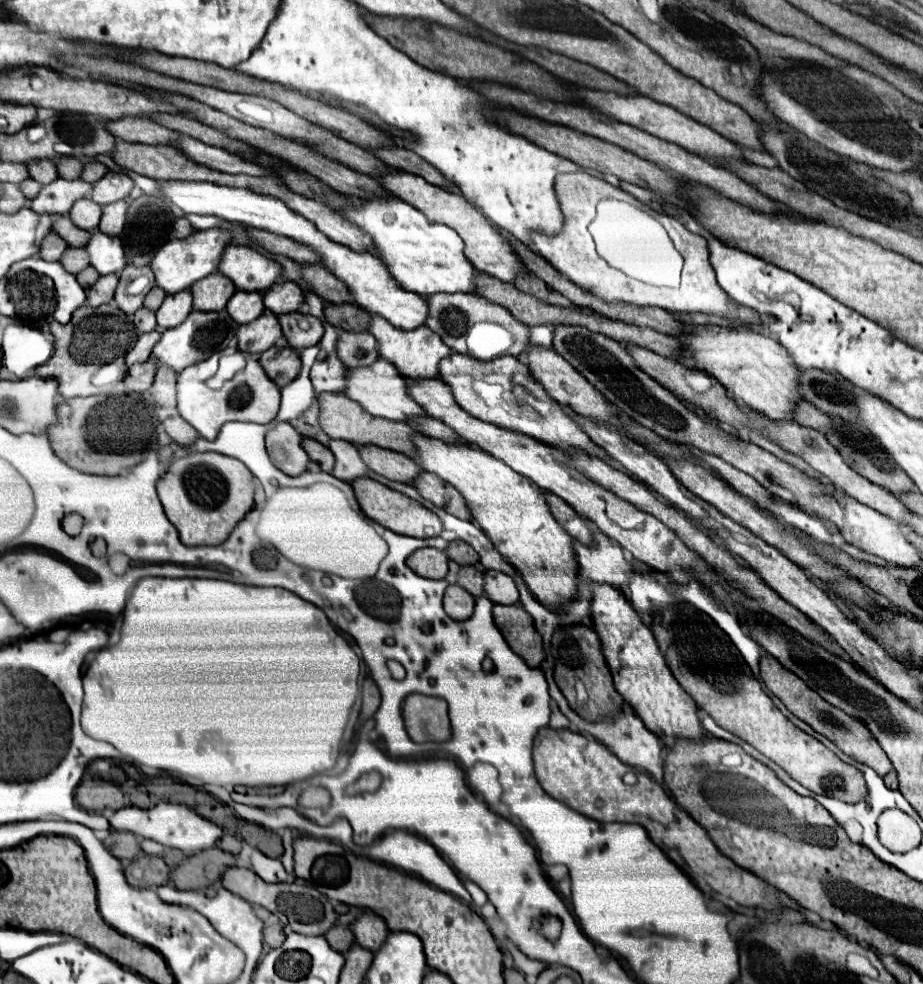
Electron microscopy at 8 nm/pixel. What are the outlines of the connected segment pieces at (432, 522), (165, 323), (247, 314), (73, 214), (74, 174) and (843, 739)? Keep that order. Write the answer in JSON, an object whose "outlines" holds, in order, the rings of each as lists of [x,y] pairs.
{"outlines":[[[[360,477],[360,479],[352,481],[352,489],[354,489],[354,495],[358,499],[362,513],[368,519],[380,523],[382,527],[392,529],[394,533],[410,535],[410,537],[438,537],[442,533],[442,523],[432,511],[422,507],[418,501],[414,501],[414,499],[402,495],[402,493],[396,493],[390,487],[378,483],[370,477]]],[[[180,291],[180,295],[166,295],[164,303],[156,311],[156,319],[162,329],[168,329],[180,325],[190,311],[192,311],[192,295],[190,291]]],[[[236,291],[228,305],[226,305],[226,311],[228,315],[236,321],[236,323],[250,323],[254,321],[262,311],[264,311],[264,305],[262,305],[262,293],[246,293],[246,291]]],[[[80,199],[72,205],[68,217],[72,219],[72,223],[84,231],[94,231],[100,223],[100,215],[102,215],[102,207],[92,203],[90,199]]],[[[56,155],[52,159],[52,163],[58,171],[58,177],[62,177],[62,179],[78,179],[80,177],[80,171],[82,171],[80,159],[70,157],[70,155]]],[[[766,655],[760,659],[760,677],[764,681],[764,685],[804,723],[808,723],[814,731],[818,731],[820,735],[828,737],[840,751],[844,751],[848,757],[854,757],[856,761],[872,767],[880,777],[884,777],[886,773],[892,771],[892,763],[888,759],[888,755],[882,751],[882,747],[878,745],[878,741],[874,739],[874,735],[868,731],[868,727],[864,727],[864,723],[860,723],[860,719],[846,715],[844,711],[832,707],[830,703],[824,703],[824,699],[820,699],[820,695],[816,695],[816,691],[812,691],[796,673],[788,671],[786,667],[780,665],[778,659],[772,659],[772,655]]]]}

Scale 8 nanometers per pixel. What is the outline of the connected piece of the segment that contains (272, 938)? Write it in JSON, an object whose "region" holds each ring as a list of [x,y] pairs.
{"region":[[[280,923],[264,927],[264,941],[268,947],[280,947],[284,943],[284,939],[286,939],[286,935],[284,935],[284,927]]]}

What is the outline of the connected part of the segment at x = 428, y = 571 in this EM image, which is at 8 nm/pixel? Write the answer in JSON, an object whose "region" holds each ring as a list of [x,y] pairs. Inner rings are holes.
{"region":[[[426,547],[426,549],[416,549],[408,559],[408,567],[426,579],[444,579],[448,573],[448,557],[444,551]]]}

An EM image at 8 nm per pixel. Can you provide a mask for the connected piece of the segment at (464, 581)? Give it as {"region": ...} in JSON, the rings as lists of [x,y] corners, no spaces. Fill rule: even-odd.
{"region":[[[464,565],[460,567],[458,571],[458,579],[456,583],[460,587],[464,587],[470,595],[474,597],[480,597],[484,591],[482,591],[482,585],[484,585],[484,575],[474,567],[474,565]]]}

